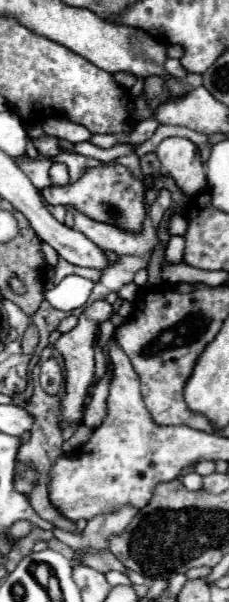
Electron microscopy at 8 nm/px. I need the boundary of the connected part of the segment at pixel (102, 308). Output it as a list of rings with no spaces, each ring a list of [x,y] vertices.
[[[98,300],[98,302],[90,304],[80,314],[76,328],[62,334],[58,338],[58,342],[54,344],[60,350],[60,354],[64,356],[64,362],[66,362],[66,396],[62,400],[60,420],[66,420],[68,424],[74,424],[82,418],[82,404],[84,404],[84,398],[86,398],[86,388],[92,384],[92,376],[94,376],[94,342],[96,342],[96,334],[100,332],[100,324],[110,316],[112,316],[112,304],[106,302],[106,300]]]

